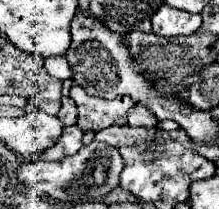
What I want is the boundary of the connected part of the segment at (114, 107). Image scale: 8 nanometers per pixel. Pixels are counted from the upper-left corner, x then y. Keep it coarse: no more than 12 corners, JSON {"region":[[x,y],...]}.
{"region":[[79,84],[69,96],[77,104],[77,126],[101,130],[125,126],[135,106],[131,96],[113,100],[87,96]]}

